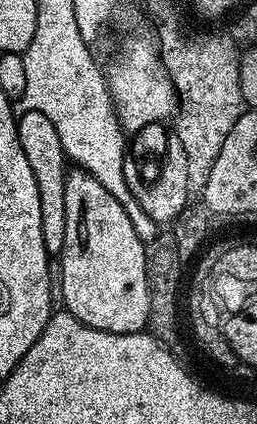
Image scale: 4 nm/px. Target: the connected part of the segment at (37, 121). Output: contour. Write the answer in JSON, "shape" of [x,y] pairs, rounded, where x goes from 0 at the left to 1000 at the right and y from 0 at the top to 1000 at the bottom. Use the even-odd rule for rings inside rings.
{"shape":[[[113,262],[70,274],[66,316],[78,347],[105,373],[105,384],[132,406],[136,432],[152,448],[152,483],[163,500],[156,519],[167,535],[171,583],[195,604],[226,604],[245,583],[257,552],[257,498],[249,495],[249,443],[257,439],[261,373],[241,356],[241,333],[198,281],[160,262]]]}

